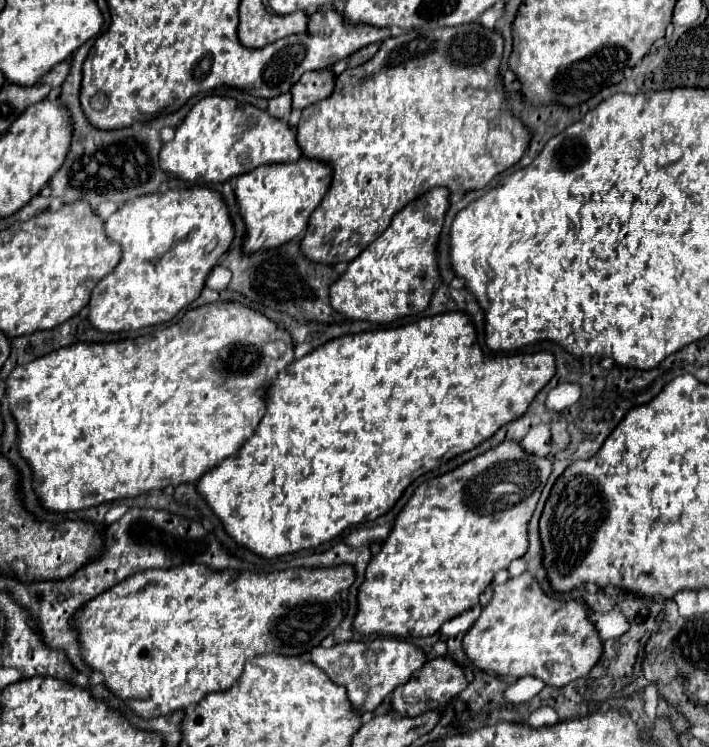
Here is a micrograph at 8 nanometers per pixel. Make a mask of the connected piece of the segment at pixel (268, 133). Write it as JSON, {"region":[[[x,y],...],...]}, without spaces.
{"region":[[[201,98],[177,126],[173,140],[165,142],[159,152],[159,166],[165,174],[175,176],[191,186],[227,182],[261,164],[297,162],[301,152],[293,140],[293,128],[287,122],[269,116],[255,106],[241,106],[233,98]]]}

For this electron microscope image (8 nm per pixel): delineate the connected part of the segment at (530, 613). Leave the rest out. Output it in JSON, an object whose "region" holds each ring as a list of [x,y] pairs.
{"region":[[[523,572],[521,576],[509,578],[505,584],[499,584],[499,586],[495,588],[495,592],[493,592],[493,596],[491,596],[491,602],[489,602],[487,606],[483,606],[481,616],[475,620],[475,624],[471,626],[471,630],[465,634],[465,638],[463,638],[463,652],[465,652],[465,656],[467,656],[479,670],[491,672],[491,674],[499,676],[501,680],[517,680],[517,678],[523,678],[523,676],[533,676],[533,678],[543,680],[547,686],[561,688],[561,686],[573,682],[575,678],[581,678],[581,676],[587,676],[587,674],[589,674],[589,670],[597,664],[597,660],[599,660],[599,656],[601,656],[601,638],[597,636],[597,630],[595,630],[593,622],[589,622],[589,618],[587,618],[587,608],[585,608],[585,604],[583,604],[581,600],[553,600],[553,598],[549,598],[549,596],[543,594],[543,590],[539,588],[539,584],[535,582],[535,578],[533,578],[529,572]]]}

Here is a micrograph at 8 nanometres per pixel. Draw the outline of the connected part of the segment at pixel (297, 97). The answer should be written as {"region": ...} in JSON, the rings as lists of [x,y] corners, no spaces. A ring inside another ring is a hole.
{"region":[[[321,70],[321,72],[305,72],[301,80],[291,88],[291,104],[297,110],[307,108],[309,104],[327,98],[333,92],[333,72],[331,70]]]}

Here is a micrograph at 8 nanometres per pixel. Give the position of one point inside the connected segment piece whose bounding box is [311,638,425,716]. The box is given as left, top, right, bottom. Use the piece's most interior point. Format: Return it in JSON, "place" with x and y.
{"place":[369,670]}

